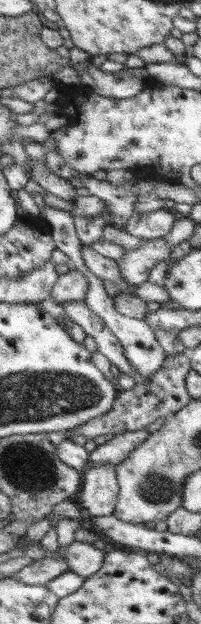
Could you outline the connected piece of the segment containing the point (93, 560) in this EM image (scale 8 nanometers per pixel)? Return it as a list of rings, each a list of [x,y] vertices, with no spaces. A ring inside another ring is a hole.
[[[75,540],[66,549],[65,560],[72,572],[88,578],[94,576],[103,567],[106,560],[106,552],[93,547],[91,543]]]

